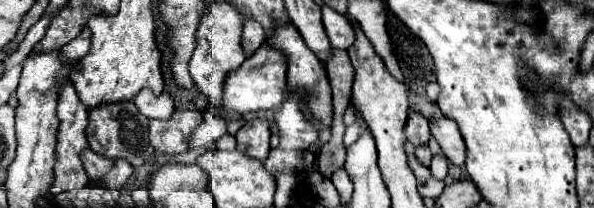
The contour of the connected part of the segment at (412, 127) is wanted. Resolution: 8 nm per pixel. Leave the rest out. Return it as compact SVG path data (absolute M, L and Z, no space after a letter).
M410 112L408 114L408 122L404 128L406 138L414 144L414 146L424 146L430 140L430 126L428 120L424 116L420 116L418 112Z

